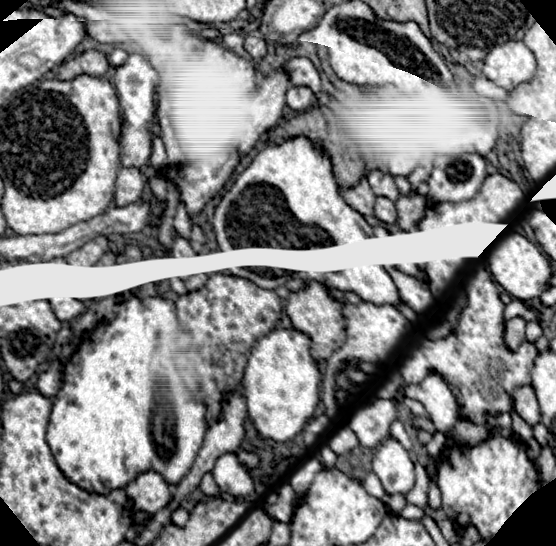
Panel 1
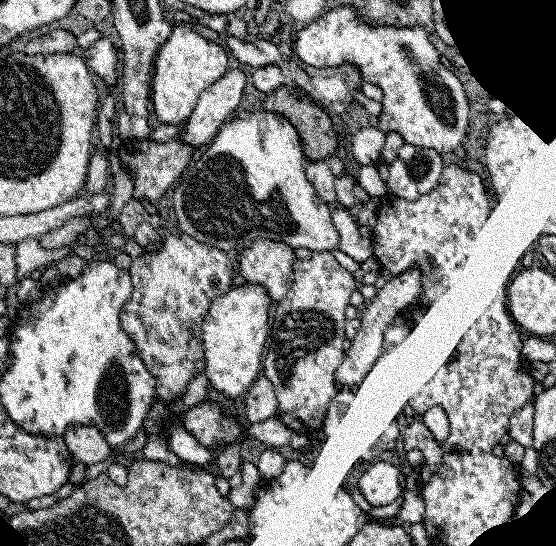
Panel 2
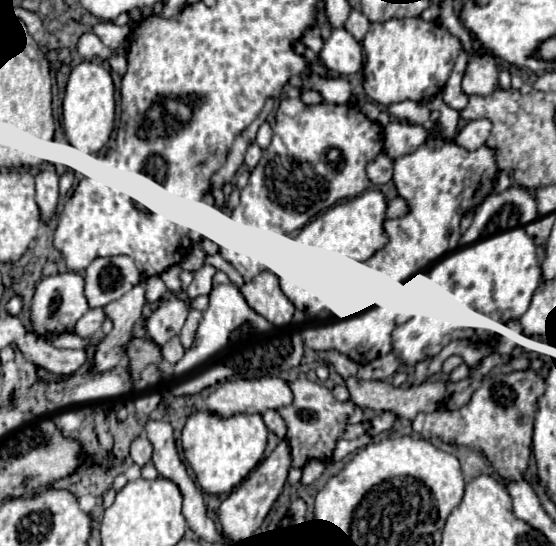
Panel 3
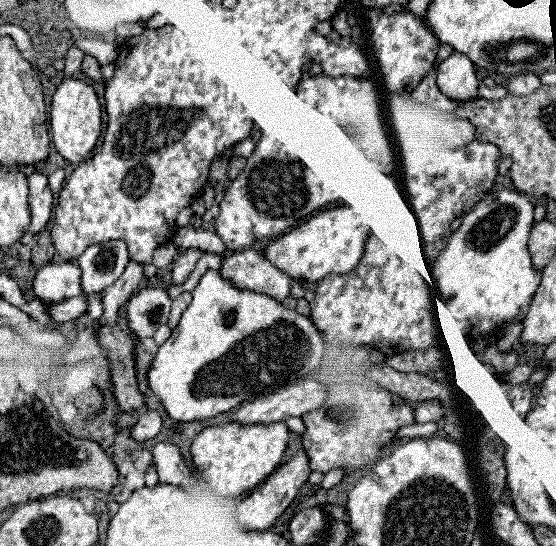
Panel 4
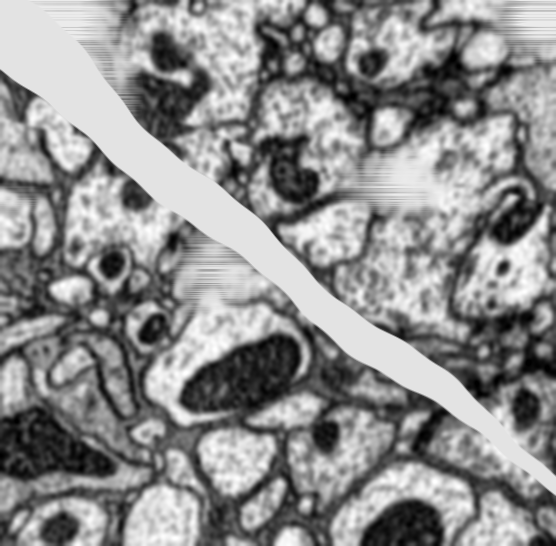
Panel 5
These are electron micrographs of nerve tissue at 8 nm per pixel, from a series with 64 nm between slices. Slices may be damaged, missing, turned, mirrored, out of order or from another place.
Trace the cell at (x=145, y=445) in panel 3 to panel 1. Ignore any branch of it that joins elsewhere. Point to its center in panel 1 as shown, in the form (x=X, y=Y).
(x=255, y=47)

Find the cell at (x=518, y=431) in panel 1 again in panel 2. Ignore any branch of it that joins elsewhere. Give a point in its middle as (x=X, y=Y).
(x=515, y=453)

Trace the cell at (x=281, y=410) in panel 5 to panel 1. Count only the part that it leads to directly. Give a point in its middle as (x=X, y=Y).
(x=259, y=110)

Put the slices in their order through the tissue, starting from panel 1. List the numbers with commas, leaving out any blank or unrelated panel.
1, 2, 3, 4, 5

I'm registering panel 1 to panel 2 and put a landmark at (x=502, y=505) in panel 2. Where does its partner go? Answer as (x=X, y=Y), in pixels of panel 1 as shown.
(x=520, y=492)

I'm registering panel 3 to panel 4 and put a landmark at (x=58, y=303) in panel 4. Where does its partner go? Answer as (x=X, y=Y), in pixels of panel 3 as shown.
(x=66, y=317)

